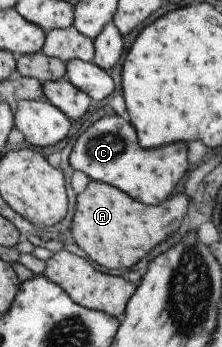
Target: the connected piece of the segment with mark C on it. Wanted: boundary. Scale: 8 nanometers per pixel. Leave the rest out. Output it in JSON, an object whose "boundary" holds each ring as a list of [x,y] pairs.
{"boundary":[[[118,114],[103,116],[82,132],[72,146],[69,162],[75,170],[83,171],[90,179],[120,188],[130,194],[130,197],[149,206],[158,205],[170,198],[178,180],[189,175],[193,168],[188,162],[186,142],[172,142],[152,149],[143,148],[137,140],[133,125]]]}

